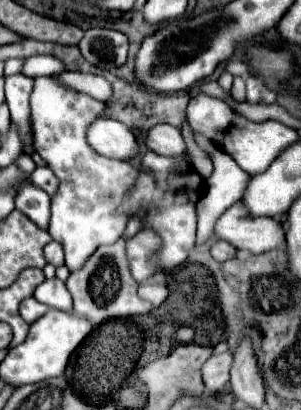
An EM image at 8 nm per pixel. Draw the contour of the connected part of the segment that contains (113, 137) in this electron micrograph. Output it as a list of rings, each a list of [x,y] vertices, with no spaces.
[[[98,118],[88,130],[88,142],[98,154],[116,160],[132,160],[140,150],[134,132],[112,118]]]

